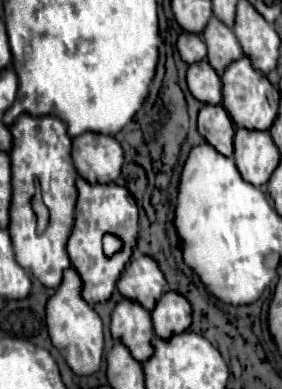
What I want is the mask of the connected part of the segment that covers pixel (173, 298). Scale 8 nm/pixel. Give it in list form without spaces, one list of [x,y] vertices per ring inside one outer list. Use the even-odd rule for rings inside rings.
[[[168,291],[156,303],[152,311],[152,321],[154,321],[156,335],[162,339],[168,339],[176,333],[184,333],[190,327],[192,307],[184,295]]]

